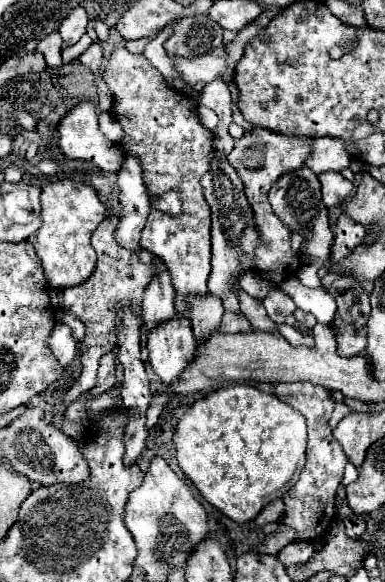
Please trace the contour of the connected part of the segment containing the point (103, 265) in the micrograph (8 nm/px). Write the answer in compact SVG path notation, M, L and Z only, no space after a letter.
M106 217L98 229L92 233L92 247L96 249L98 253L98 263L96 263L96 271L94 275L76 285L76 287L68 287L62 291L62 305L66 311L74 313L84 325L86 325L86 335L84 335L84 341L80 345L80 363L82 363L82 375L78 377L76 385L74 385L66 397L64 397L65 408L61 412L63 415L63 432L72 437L74 441L80 441L87 426L83 423L68 421L64 417L66 407L70 403L70 399L74 401L78 393L86 391L86 389L92 389L96 385L98 361L104 353L108 351L114 351L118 347L118 335L116 331L122 329L122 317L120 313L122 311L134 311L134 313L142 313L142 297L144 297L144 291L146 287L150 285L150 281L156 277L158 273L158 265L154 263L156 255L150 253L150 251L144 251L144 249L138 249L138 251L126 251L126 247L122 247L116 239L114 239L114 231L116 231L116 225L118 225L120 217Z

